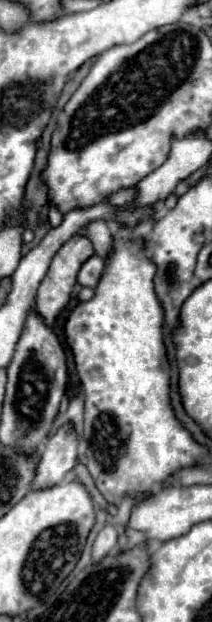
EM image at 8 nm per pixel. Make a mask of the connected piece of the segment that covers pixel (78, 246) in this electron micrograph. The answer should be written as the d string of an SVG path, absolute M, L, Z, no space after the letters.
M76 234L72 236L52 258L52 264L38 288L36 296L36 310L44 322L54 324L56 316L70 300L70 292L76 284L76 274L80 266L94 254L92 242L86 236Z

